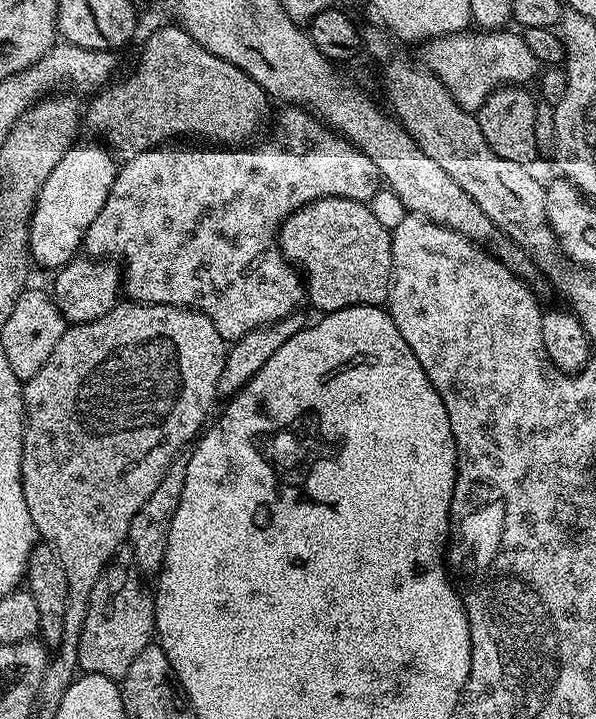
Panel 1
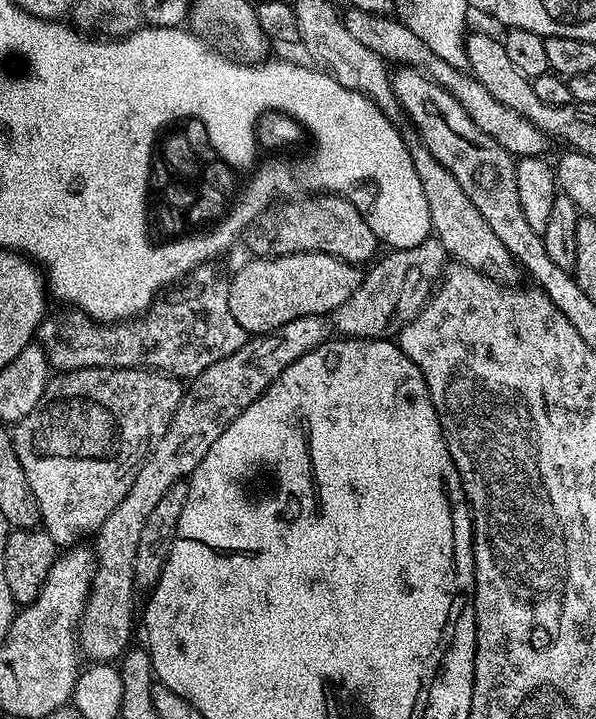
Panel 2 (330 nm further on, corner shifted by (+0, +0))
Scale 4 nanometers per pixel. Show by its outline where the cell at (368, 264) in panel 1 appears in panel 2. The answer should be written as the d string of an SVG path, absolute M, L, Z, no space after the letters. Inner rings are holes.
M299 252L249 261L230 276L229 283L230 311L247 334L273 332L278 326L303 316L327 317L358 290L362 279L357 265L321 252Z

